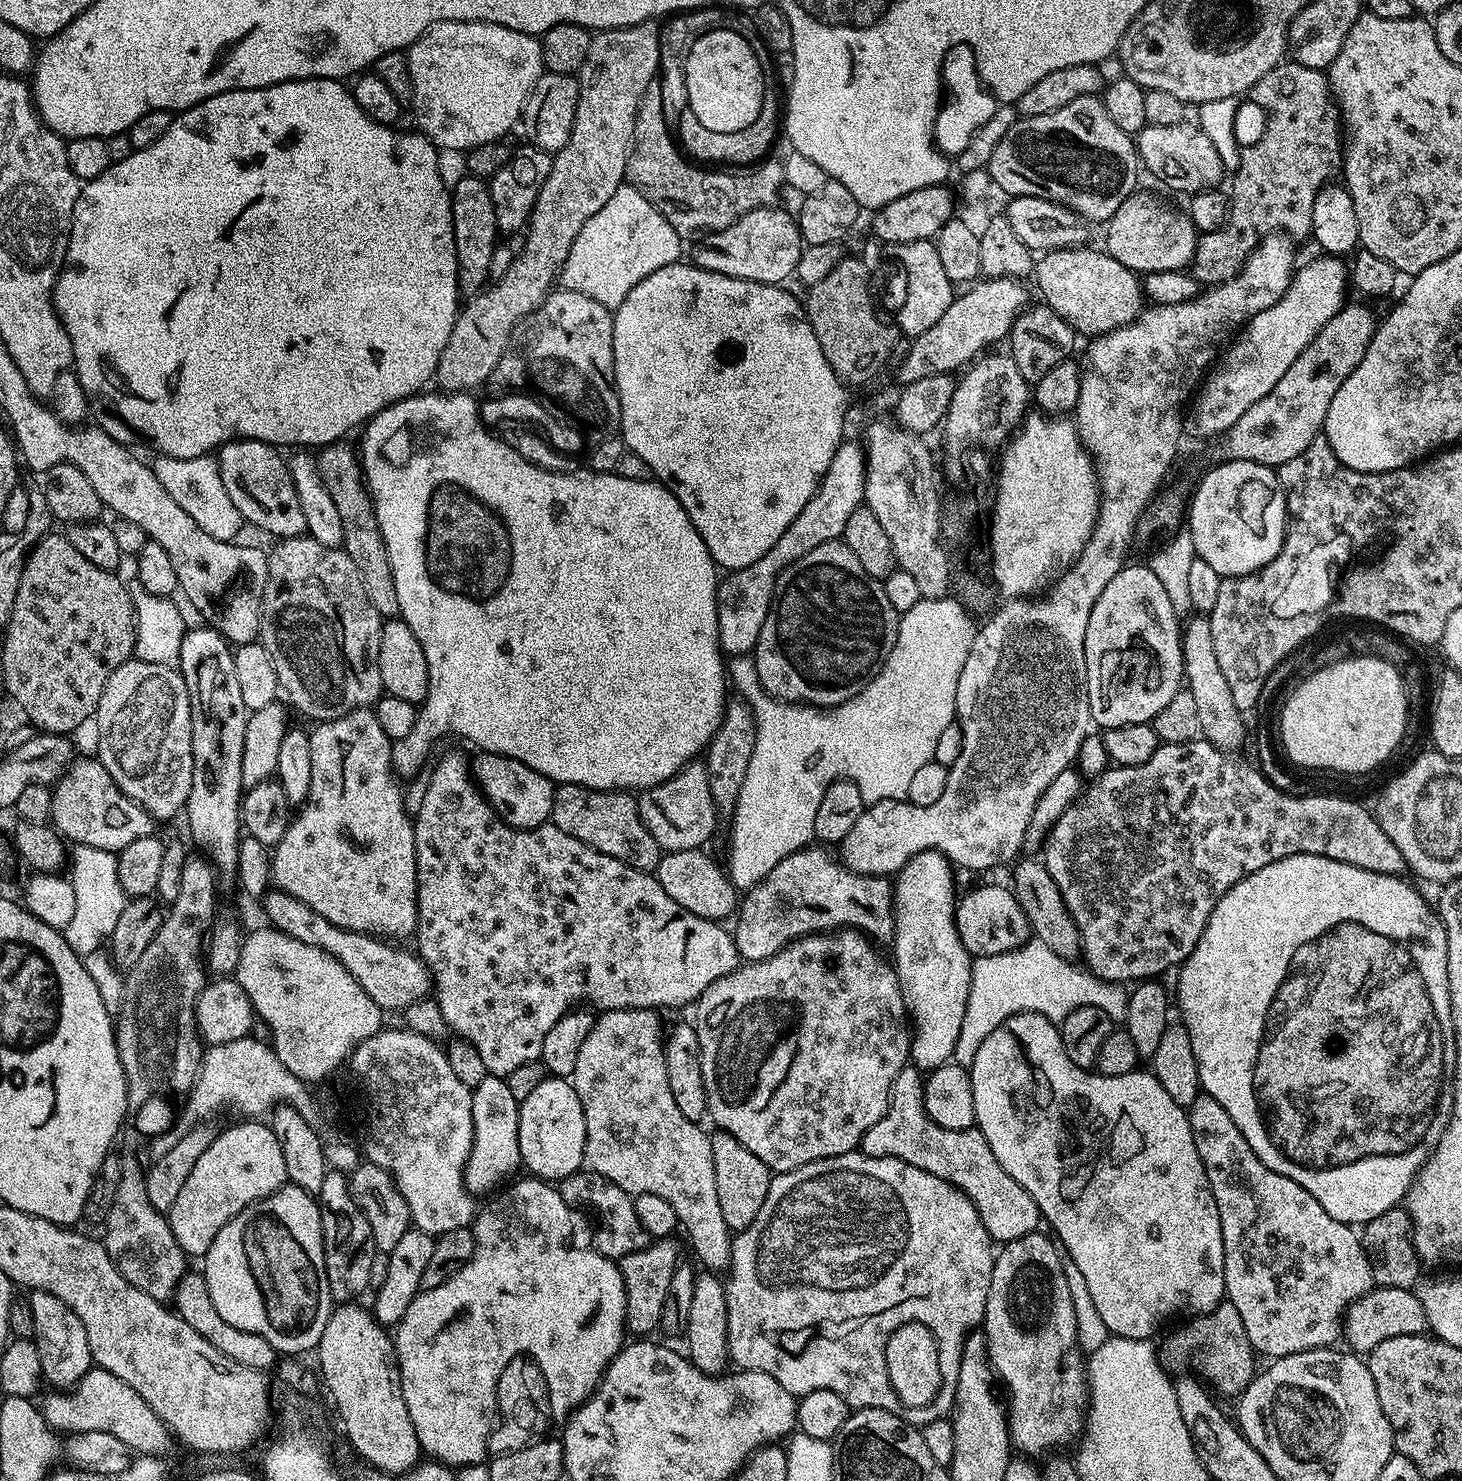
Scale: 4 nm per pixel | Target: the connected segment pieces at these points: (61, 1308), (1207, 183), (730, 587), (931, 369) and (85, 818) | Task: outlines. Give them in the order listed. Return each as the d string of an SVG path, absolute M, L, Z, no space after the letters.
M33 1291L26 1301L33 1314L34 1341L41 1358L43 1379L52 1383L51 1387L56 1390L73 1388L93 1367L90 1342L86 1342L86 1326L82 1326L78 1314L74 1314L62 1298L54 1298L54 1294Z
M1185 122L1178 126L1148 126L1134 140L1141 165L1148 167L1152 176L1157 176L1168 188L1176 192L1195 194L1212 190L1226 175L1222 158L1218 158L1218 150L1214 150L1214 142L1206 138L1199 123Z
M841 443L840 449L836 451L830 462L830 470L826 470L814 498L810 498L810 502L806 502L806 506L802 506L802 514L798 514L798 518L794 518L794 522L790 522L790 526L786 526L786 534L782 534L782 538L778 538L778 542L774 546L770 546L770 550L766 550L766 554L762 554L762 558L758 558L758 562L745 568L729 571L725 575L728 577L725 580L723 577L719 581L716 589L718 638L720 639L721 652L729 657L746 656L755 649L758 634L762 634L762 622L766 622L772 609L772 599L776 593L776 579L780 577L782 570L786 570L786 566L798 562L798 558L810 554L810 550L814 550L814 546L822 546L831 540L840 540L846 530L846 522L849 520L850 514L854 514L854 510L858 510L864 504L864 483L868 473L866 452L861 445L859 448L856 444L848 443Z
M997 276L965 287L961 291L964 293L961 296L959 293L950 306L946 306L946 314L942 314L942 318L938 318L938 322L934 322L926 334L915 337L909 343L908 353L895 365L897 385L913 384L927 376L959 373L985 350L999 345L996 343L999 340L1001 343L1012 331L1012 323L1017 316L1029 307L1030 300L1024 284L1025 281L1020 278Z
M73 759L72 765L68 767L68 771L64 773L63 778L56 781L52 788L52 818L50 824L64 837L65 841L71 842L73 845L85 844L86 846L94 846L98 850L118 854L126 846L130 846L130 842L138 842L138 838L153 835L154 821L142 806L138 806L130 798L126 798L126 794L122 794L122 790L118 790L114 778L110 778L106 766L102 766L99 759L91 759Z

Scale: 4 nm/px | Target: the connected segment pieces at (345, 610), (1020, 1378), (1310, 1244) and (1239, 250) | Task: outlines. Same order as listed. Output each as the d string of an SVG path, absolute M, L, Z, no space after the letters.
M307 534L302 536L289 536L281 539L277 544L280 545L276 549L271 549L268 552L268 577L266 578L266 586L262 594L260 635L258 640L259 643L266 646L266 650L270 650L270 662L274 662L274 670L278 674L281 693L285 697L288 695L289 701L287 700L287 703L293 709L296 707L302 715L309 716L312 722L323 722L333 720L334 718L342 718L359 708L372 708L384 692L382 674L378 666L382 617L378 614L378 610L374 610L374 606L370 606L370 598L366 598L364 583L354 566L354 562L350 562L350 558L344 552L343 547L331 548L330 546L322 546L322 542L313 540Z
M1037 1230L1037 1231L1031 1232L1030 1234L1026 1234L1022 1238L1014 1238L1013 1240L1007 1241L1007 1243L1005 1243L1003 1247L1001 1247L1001 1248L1004 1248L1001 1250L1001 1252L999 1249L999 1251L995 1253L994 1259L992 1262L992 1277L990 1278L990 1290L986 1294L986 1310L984 1311L984 1322L982 1325L982 1331L984 1333L984 1337L986 1338L986 1342L988 1343L988 1361L992 1363L993 1373L995 1373L995 1375L998 1377L999 1383L1001 1385L1003 1385L1002 1383L1004 1383L1005 1386L1008 1387L1008 1400L1006 1396L1006 1411L1008 1414L1008 1434L1012 1438L1013 1449L1015 1449L1017 1453L1025 1452L1025 1454L1028 1456L1040 1456L1041 1455L1040 1457L1043 1457L1045 1454L1048 1454L1048 1453L1043 1454L1043 1452L1048 1452L1051 1450L1051 1448L1064 1448L1067 1446L1067 1444L1075 1445L1077 1441L1079 1441L1084 1430L1084 1421L1086 1419L1086 1409L1088 1407L1088 1398L1090 1395L1090 1380L1089 1380L1089 1377L1086 1375L1086 1360L1085 1360L1085 1357L1082 1355L1080 1346L1077 1343L1074 1305L1070 1298L1070 1288L1067 1286L1065 1271L1063 1269L1062 1262L1059 1261L1057 1251L1054 1250L1054 1246L1052 1245L1053 1237L1051 1235L1043 1236L1042 1233L1043 1231Z
M1200 1094L1194 1098L1186 1111L1190 1130L1194 1134L1194 1146L1198 1146L1198 1158L1202 1158L1202 1166L1206 1170L1206 1178L1210 1182L1210 1190L1214 1194L1214 1202L1218 1202L1218 1218L1222 1222L1226 1300L1227 1303L1234 1306L1234 1310L1238 1310L1238 1314L1242 1318L1242 1326L1246 1326L1246 1338L1250 1338L1253 1348L1261 1357L1268 1356L1267 1358L1298 1354L1315 1348L1333 1347L1339 1336L1341 1339L1342 1321L1345 1319L1349 1304L1362 1299L1374 1287L1372 1264L1364 1253L1364 1245L1357 1229L1351 1224L1343 1224L1330 1218L1330 1214L1326 1214L1326 1210L1322 1210L1318 1201L1309 1192L1302 1190L1302 1186L1298 1186L1298 1182L1267 1168L1258 1158L1258 1154L1254 1154L1254 1150L1250 1150L1250 1142L1246 1142L1246 1138L1242 1138L1242 1130L1238 1130L1238 1126L1234 1126L1234 1118L1230 1118L1230 1114L1226 1114L1226 1109L1213 1096Z
M1281 62L1272 68L1246 93L1268 115L1264 133L1240 153L1240 164L1234 170L1232 192L1228 202L1228 218L1213 232L1203 233L1196 241L1190 273L1200 286L1230 282L1242 270L1250 254L1265 236L1275 232L1293 238L1311 237L1316 195L1341 175L1344 162L1344 140L1340 109L1332 99L1332 88L1321 69L1307 68L1295 62Z

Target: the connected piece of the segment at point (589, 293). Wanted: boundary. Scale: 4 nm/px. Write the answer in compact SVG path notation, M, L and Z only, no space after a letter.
M625 182L618 190L614 190L614 198L610 198L610 202L606 202L606 206L602 206L602 210L598 210L598 214L594 214L586 226L582 226L578 238L574 238L574 246L570 246L570 254L558 277L559 287L566 292L586 294L586 298L594 298L594 302L602 302L602 306L615 310L622 306L626 294L630 294L630 290L634 290L642 278L650 278L654 270L662 270L662 266L670 266L681 259L680 244L682 238L674 226L670 226L664 215L650 202L646 202L638 190Z

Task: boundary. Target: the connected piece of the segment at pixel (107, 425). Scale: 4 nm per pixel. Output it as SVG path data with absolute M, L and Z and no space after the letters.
M287 80L281 84L271 84L265 88L239 88L218 94L214 98L206 98L201 104L186 108L183 112L173 115L170 130L154 142L154 146L137 148L129 151L129 156L117 159L98 178L87 181L81 187L80 197L74 206L72 229L68 239L68 249L64 255L64 267L60 277L52 287L52 304L56 307L56 316L62 322L66 334L72 343L72 359L76 377L82 382L82 390L86 390L91 415L96 416L95 423L110 438L119 444L137 446L143 440L149 440L161 456L170 458L198 458L215 453L224 444L232 440L257 440L273 446L280 444L296 444L292 446L323 446L343 441L351 428L359 429L378 415L383 408L397 404L407 396L417 395L427 380L431 381L436 374L436 367L442 358L442 350L446 350L446 342L450 338L450 330L454 330L456 313L462 307L462 293L458 286L458 258L454 246L452 231L452 198L449 185L444 185L444 176L440 173L440 156L435 144L419 131L395 132L395 127L379 124L371 120L358 106L347 87L343 88L340 80Z

